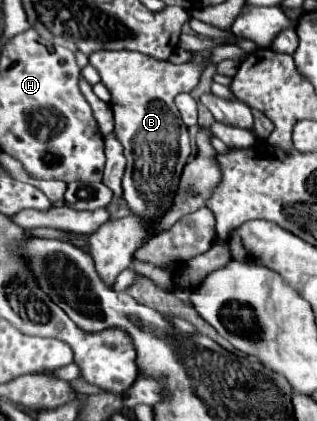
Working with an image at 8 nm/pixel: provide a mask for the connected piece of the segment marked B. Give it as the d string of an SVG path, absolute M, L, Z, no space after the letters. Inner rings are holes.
M218 46L212 50L210 58L204 58L202 62L186 62L180 66L130 50L96 50L88 56L90 64L102 76L102 84L112 94L110 106L116 120L114 132L118 134L128 160L122 180L124 200L128 202L130 210L142 216L146 222L152 222L158 218L158 214L164 214L166 208L170 208L182 168L186 166L192 152L188 128L180 120L178 108L174 108L176 94L192 92L208 64L218 64L228 58L242 62L246 56L248 54L240 46ZM168 148L170 154L164 154Z

